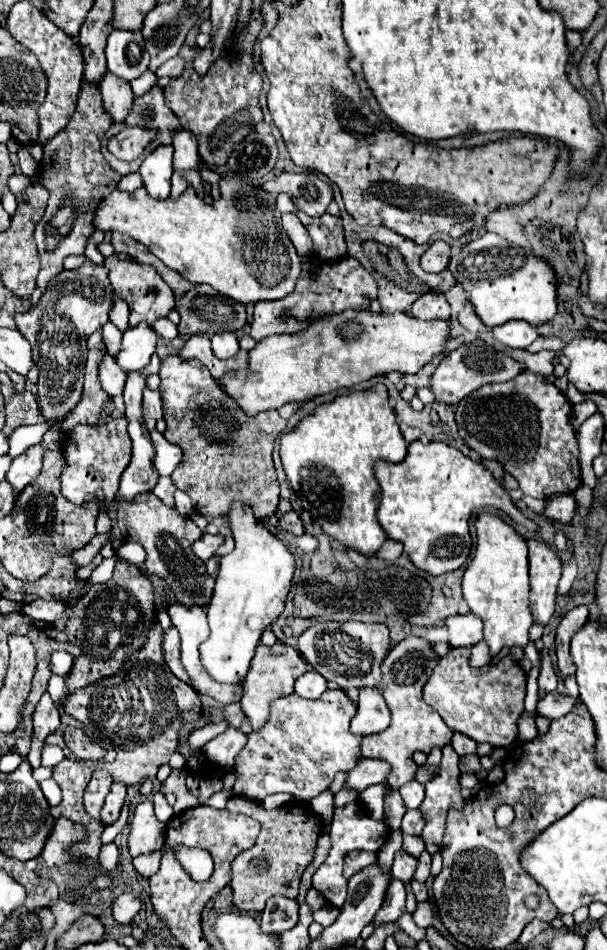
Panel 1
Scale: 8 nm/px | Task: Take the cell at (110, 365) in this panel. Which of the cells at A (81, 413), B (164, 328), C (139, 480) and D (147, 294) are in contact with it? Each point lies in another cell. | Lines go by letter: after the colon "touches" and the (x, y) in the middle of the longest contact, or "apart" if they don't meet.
A: touches (99, 379)
B: apart
C: touches (124, 384)
D: apart

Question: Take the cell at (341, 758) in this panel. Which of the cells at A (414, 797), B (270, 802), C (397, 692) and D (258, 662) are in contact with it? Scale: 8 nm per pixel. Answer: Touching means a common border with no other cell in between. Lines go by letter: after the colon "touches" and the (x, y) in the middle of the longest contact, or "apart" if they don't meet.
A: apart
B: touches (279, 792)
C: touches (361, 747)
D: touches (269, 709)

